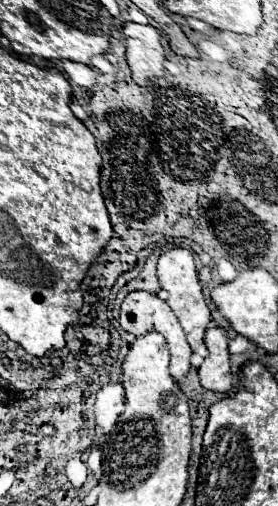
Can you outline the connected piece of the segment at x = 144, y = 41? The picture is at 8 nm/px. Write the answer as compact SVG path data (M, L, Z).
M135 22L123 24L127 36L127 62L133 72L133 80L139 86L149 86L153 80L165 76L165 48L161 46L161 34L153 26Z

